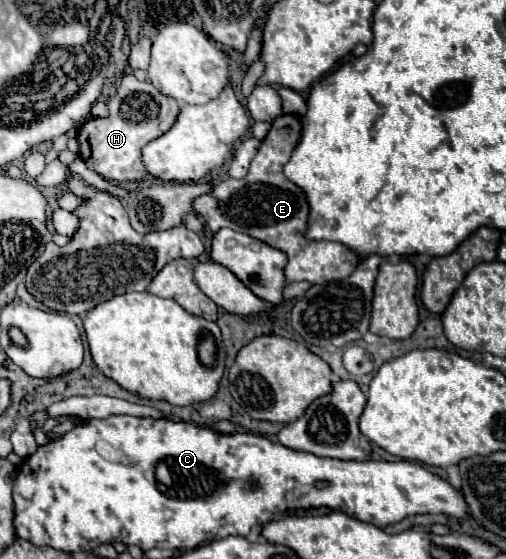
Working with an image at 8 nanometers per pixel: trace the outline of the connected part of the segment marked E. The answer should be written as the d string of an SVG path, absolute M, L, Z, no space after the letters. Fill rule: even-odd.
M283 114L273 120L269 134L261 142L255 158L251 160L245 178L227 178L219 186L211 188L193 200L193 210L205 220L209 234L221 228L231 228L235 232L249 234L281 252L287 254L287 266L283 268L287 282L311 282L325 284L331 280L341 280L355 270L361 258L339 242L313 242L303 236L307 226L309 206L303 192L285 178L283 166L291 158L291 152L299 140L301 120L293 114Z

